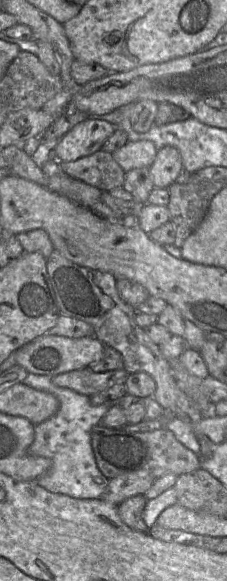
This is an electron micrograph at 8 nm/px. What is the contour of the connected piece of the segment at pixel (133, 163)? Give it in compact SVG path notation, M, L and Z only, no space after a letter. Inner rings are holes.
M129 141L112 153L115 161L127 173L136 168L150 167L157 155L156 146L152 141Z

